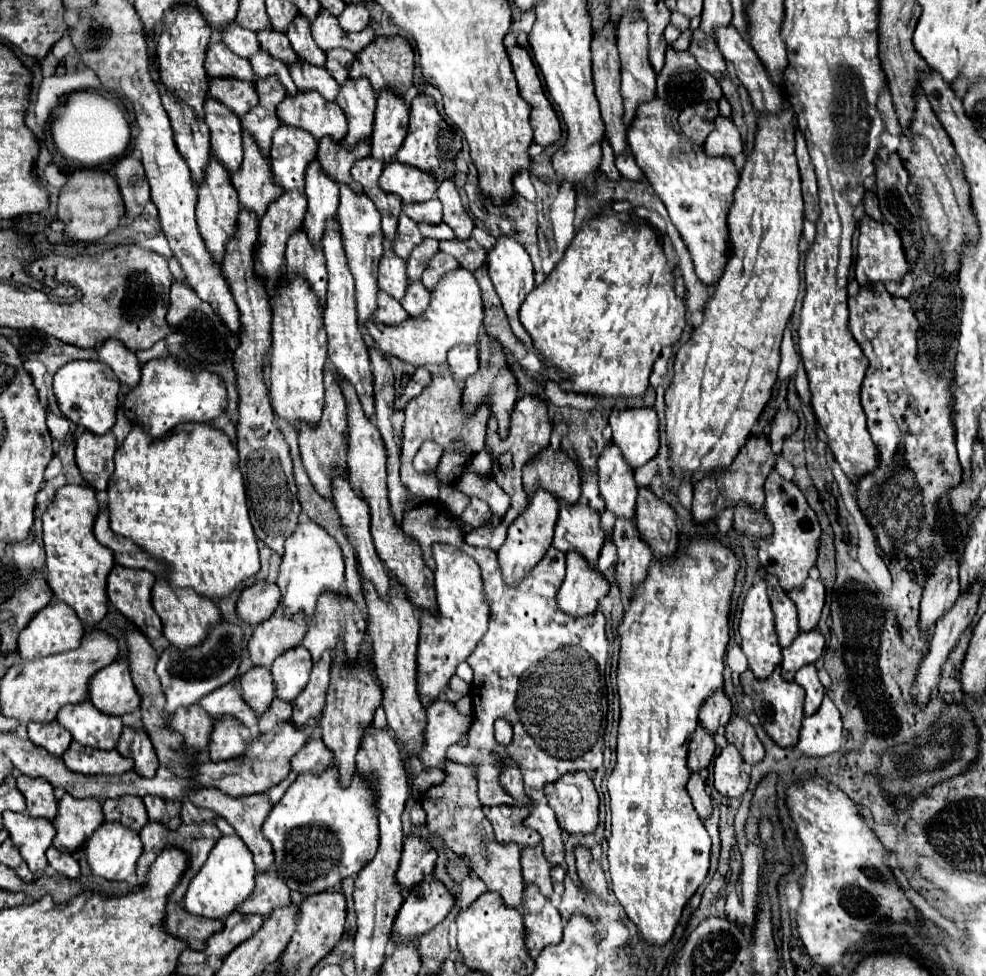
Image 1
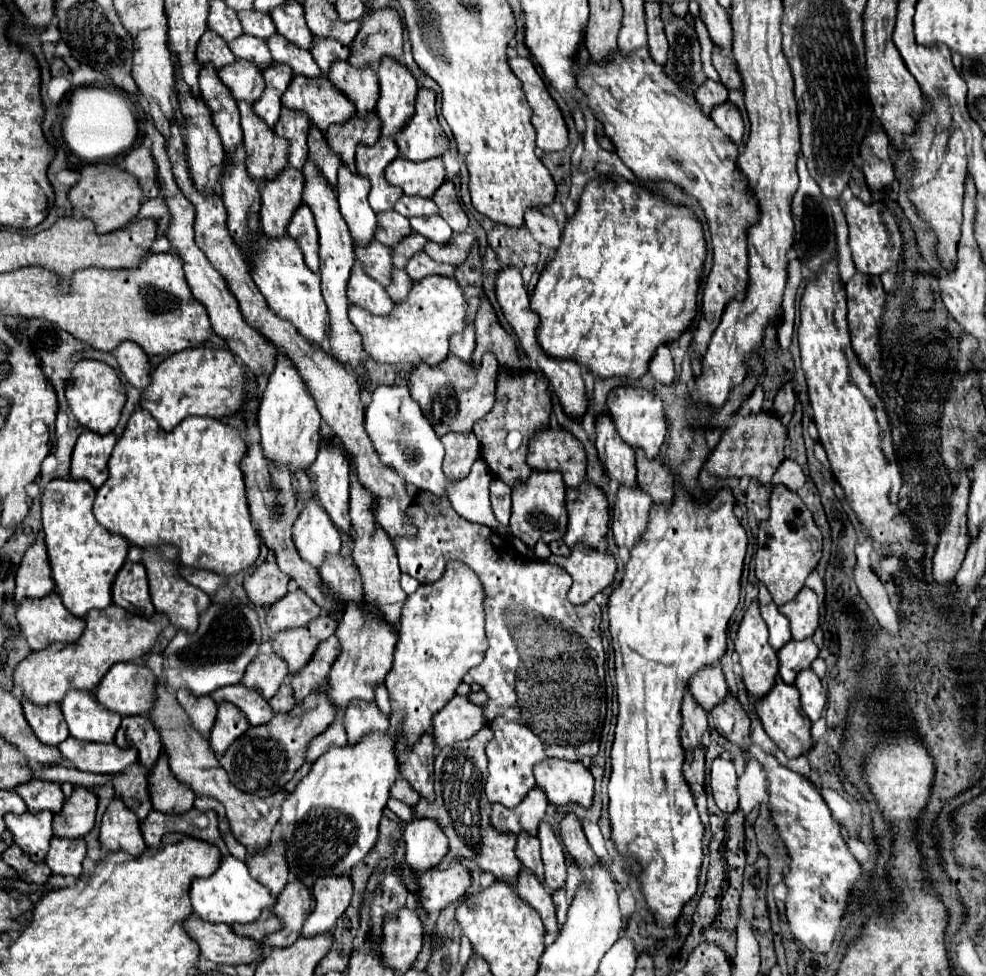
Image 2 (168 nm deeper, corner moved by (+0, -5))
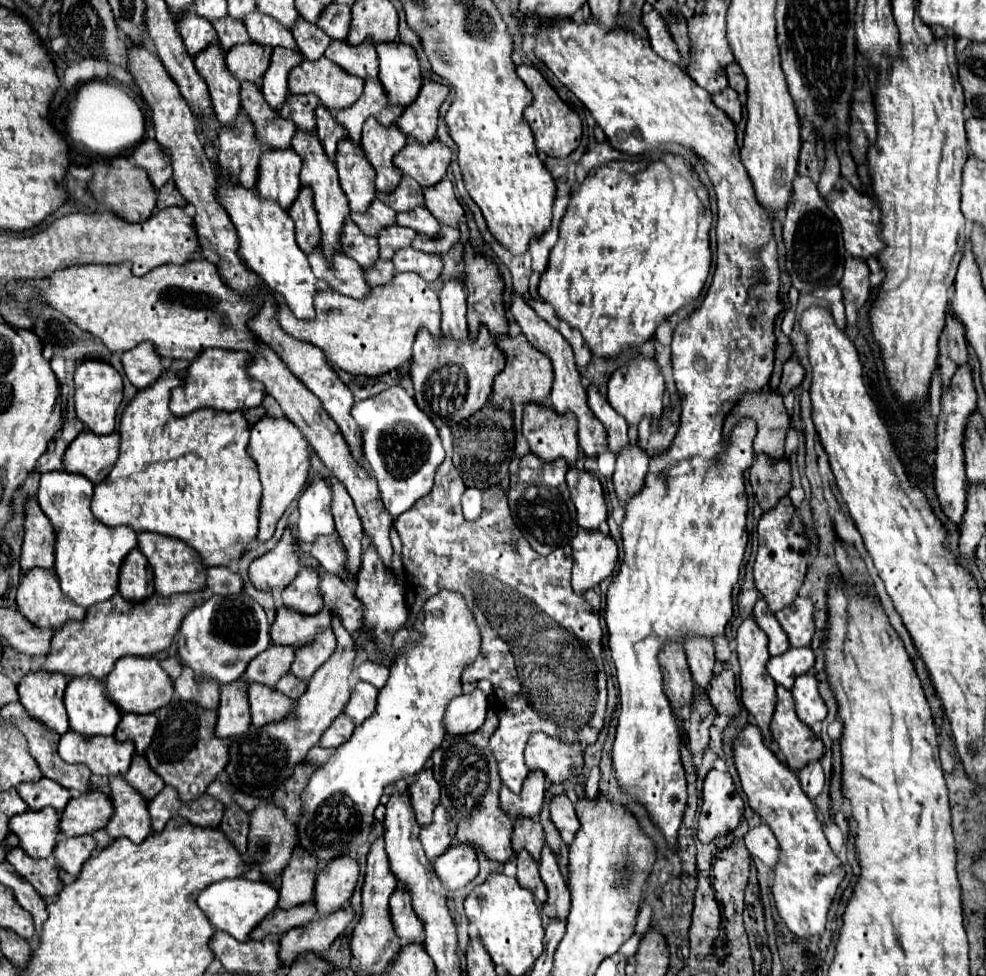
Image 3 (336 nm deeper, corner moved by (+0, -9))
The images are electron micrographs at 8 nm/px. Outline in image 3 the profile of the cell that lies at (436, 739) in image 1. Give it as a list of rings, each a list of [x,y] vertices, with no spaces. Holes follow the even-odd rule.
[[[481,689],[455,697],[445,713],[447,737],[469,735],[485,723],[487,715],[487,695]]]

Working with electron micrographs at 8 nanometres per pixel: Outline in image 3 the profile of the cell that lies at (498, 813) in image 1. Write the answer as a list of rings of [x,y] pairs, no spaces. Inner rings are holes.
[[[531,771],[529,777],[525,779],[523,785],[523,795],[511,795],[507,791],[507,787],[501,787],[501,807],[507,811],[507,807],[515,809],[515,815],[519,817],[529,817],[533,821],[537,821],[543,799],[545,799],[545,789],[547,783],[543,779],[541,771]]]

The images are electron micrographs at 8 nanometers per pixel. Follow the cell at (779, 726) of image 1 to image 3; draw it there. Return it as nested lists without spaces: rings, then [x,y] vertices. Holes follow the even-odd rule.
[[[777,685],[777,705],[769,731],[793,771],[799,771],[807,763],[821,759],[821,755],[825,753],[825,747],[817,739],[817,735],[799,721],[791,691],[781,685]]]

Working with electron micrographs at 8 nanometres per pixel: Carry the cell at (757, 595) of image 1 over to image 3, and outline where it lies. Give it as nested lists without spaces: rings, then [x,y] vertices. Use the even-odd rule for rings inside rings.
[[[747,617],[739,629],[737,629],[737,655],[739,655],[739,663],[741,663],[741,703],[745,705],[745,709],[753,715],[753,719],[757,721],[757,725],[761,727],[763,737],[771,737],[769,735],[769,721],[775,709],[775,681],[771,679],[771,675],[767,673],[765,665],[769,661],[769,651],[767,651],[767,635],[763,635],[761,627],[755,623],[753,617]]]

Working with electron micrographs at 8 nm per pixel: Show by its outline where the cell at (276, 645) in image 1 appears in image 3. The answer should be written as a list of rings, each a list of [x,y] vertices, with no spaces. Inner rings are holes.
[[[301,569],[297,579],[281,593],[281,603],[303,615],[315,615],[315,611],[321,611],[323,599],[319,599],[319,575]]]

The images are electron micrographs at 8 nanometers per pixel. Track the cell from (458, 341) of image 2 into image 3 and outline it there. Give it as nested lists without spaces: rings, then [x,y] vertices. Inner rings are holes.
[[[449,281],[441,287],[441,329],[445,337],[455,341],[465,341],[469,337],[467,329],[467,307],[465,307],[465,291],[459,281]]]

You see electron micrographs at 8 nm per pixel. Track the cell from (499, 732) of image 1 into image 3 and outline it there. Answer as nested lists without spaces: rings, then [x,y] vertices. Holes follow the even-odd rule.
[[[489,709],[487,719],[479,731],[455,739],[445,739],[441,743],[441,747],[433,753],[433,773],[441,787],[441,805],[447,809],[451,821],[457,823],[453,845],[477,847],[477,851],[481,851],[487,859],[505,865],[513,857],[513,823],[499,807],[501,779],[495,767],[495,757],[489,749],[489,737],[495,729],[497,715],[493,709]]]

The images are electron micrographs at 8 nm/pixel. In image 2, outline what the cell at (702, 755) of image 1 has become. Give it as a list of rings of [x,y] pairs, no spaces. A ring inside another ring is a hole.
[[[687,689],[687,695],[683,697],[683,707],[681,707],[681,715],[683,715],[683,727],[681,727],[681,743],[683,749],[691,749],[701,745],[703,741],[703,733],[707,729],[707,711],[699,709],[699,705],[695,703],[693,695]]]

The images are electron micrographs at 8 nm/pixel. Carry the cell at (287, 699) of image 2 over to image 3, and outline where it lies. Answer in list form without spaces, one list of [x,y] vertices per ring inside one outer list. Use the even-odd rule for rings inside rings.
[[[287,673],[287,675],[275,685],[275,691],[287,695],[291,701],[297,701],[297,699],[305,693],[305,687],[307,687],[307,683],[299,681],[299,679],[295,679],[291,673]]]

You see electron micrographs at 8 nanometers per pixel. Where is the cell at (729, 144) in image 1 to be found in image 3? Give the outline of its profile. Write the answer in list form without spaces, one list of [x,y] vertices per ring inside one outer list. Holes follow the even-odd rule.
[[[727,87],[725,91],[721,91],[719,95],[713,97],[713,103],[727,113],[727,117],[737,125],[741,121],[741,103],[735,95],[735,91],[731,91],[731,87]]]

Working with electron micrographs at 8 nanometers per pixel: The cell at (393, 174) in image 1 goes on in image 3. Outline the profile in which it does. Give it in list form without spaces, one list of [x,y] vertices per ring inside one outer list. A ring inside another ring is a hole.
[[[407,143],[399,155],[395,155],[393,163],[403,175],[413,177],[421,187],[433,187],[447,173],[451,151],[441,143],[431,143],[431,147]]]

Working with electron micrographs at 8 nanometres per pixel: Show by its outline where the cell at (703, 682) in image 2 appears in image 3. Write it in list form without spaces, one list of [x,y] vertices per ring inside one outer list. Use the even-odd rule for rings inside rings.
[[[689,639],[685,643],[685,653],[695,687],[707,693],[715,667],[715,645],[709,639]]]

